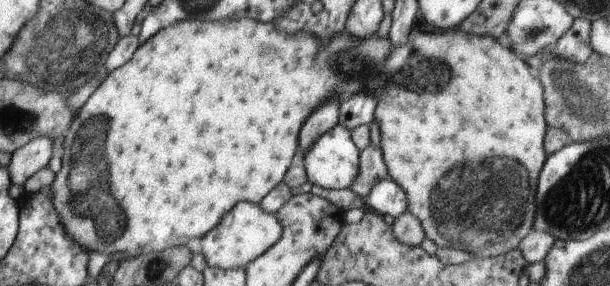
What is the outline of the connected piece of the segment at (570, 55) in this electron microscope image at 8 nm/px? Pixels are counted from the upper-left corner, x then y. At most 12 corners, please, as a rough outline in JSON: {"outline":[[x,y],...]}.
{"outline":[[574,19],[553,46],[559,55],[585,64],[594,52],[589,19]]}

